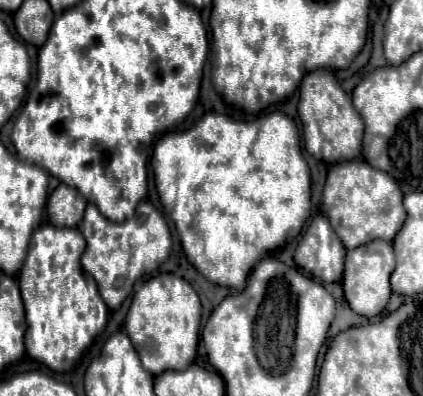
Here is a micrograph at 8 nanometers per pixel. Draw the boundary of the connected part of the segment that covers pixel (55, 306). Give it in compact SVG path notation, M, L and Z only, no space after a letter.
M40 226L32 234L32 242L28 246L28 256L20 270L18 282L26 308L26 352L30 358L46 364L54 372L68 372L80 354L92 344L92 340L104 330L108 320L108 306L98 294L98 286L94 280L88 280L80 266L80 256L86 248L84 236L74 228L56 228L56 226Z

